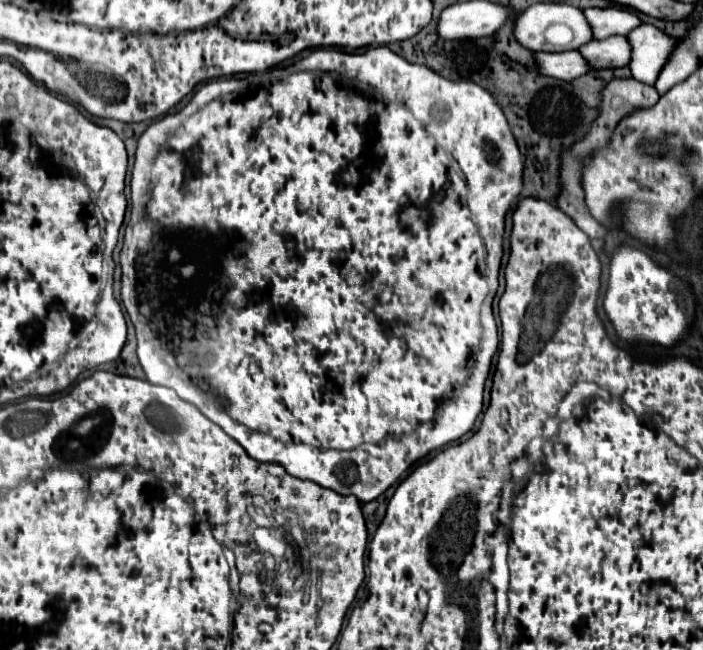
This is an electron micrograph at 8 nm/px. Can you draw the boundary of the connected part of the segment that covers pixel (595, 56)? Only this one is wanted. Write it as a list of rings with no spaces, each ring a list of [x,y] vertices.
[[[612,35],[604,41],[590,41],[580,47],[580,53],[594,69],[626,67],[632,59],[632,47],[628,45],[628,39],[620,35]]]

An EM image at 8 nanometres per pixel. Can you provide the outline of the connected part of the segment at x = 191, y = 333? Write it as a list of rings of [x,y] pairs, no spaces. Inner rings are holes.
[[[386,45],[364,53],[318,49],[290,69],[290,73],[284,69],[284,75],[274,71],[270,79],[248,77],[206,83],[182,111],[162,117],[142,133],[132,171],[132,215],[120,251],[122,301],[136,327],[138,359],[145,376],[142,381],[174,389],[184,401],[196,405],[234,437],[250,457],[280,463],[292,477],[314,481],[340,495],[354,495],[358,501],[368,503],[382,495],[412,463],[470,431],[482,409],[484,383],[500,345],[492,301],[504,255],[502,235],[506,213],[520,201],[524,189],[524,163],[516,165],[522,159],[520,149],[502,109],[486,89],[470,79],[452,81],[424,65],[412,65]],[[486,123],[494,123],[492,131],[486,129]],[[198,315],[212,317],[212,325],[208,325],[208,319],[198,323]],[[186,345],[200,345],[196,357],[188,355]],[[182,359],[192,359],[194,375],[204,373],[210,377],[210,383],[206,377],[196,379]],[[210,385],[224,405],[212,401]]]

